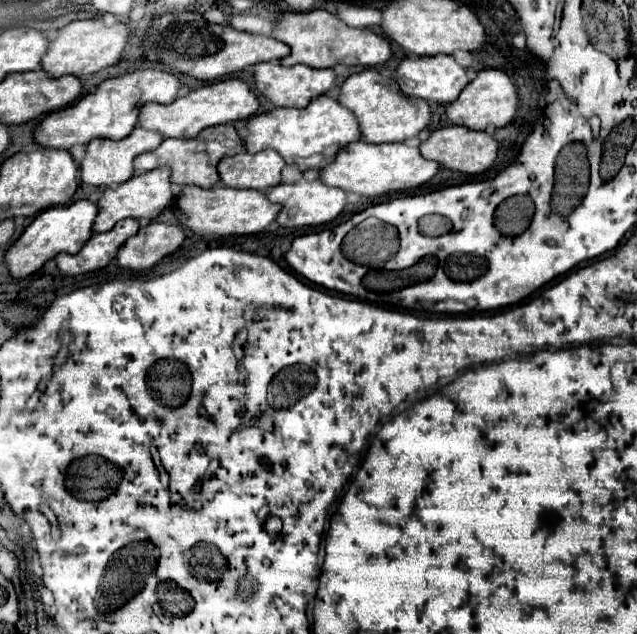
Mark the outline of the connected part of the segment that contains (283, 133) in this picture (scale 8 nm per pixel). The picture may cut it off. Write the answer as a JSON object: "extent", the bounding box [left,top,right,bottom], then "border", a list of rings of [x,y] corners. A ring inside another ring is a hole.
{"extent":[244,95,360,171],"border":[[[320,95],[308,103],[304,109],[284,109],[276,107],[272,111],[254,115],[246,123],[248,135],[244,139],[248,153],[258,153],[262,149],[274,149],[282,155],[288,165],[296,165],[300,171],[322,169],[328,165],[336,151],[352,141],[360,139],[360,131],[354,119],[354,113],[346,111],[336,99]]]}

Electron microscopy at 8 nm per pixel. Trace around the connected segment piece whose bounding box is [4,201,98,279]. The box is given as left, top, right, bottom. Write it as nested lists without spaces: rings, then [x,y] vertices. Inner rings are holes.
[[[74,201],[64,207],[60,205],[42,211],[6,251],[4,263],[8,267],[8,275],[14,279],[24,279],[34,271],[38,271],[46,261],[54,259],[58,253],[70,253],[70,255],[78,253],[84,247],[84,243],[90,239],[96,213],[98,207],[96,203],[90,201]]]

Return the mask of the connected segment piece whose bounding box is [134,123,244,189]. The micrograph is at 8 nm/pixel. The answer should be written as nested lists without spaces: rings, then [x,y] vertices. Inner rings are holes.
[[[226,123],[226,125],[214,125],[208,127],[204,131],[200,131],[200,135],[196,135],[194,139],[164,139],[154,151],[150,153],[142,153],[134,159],[134,169],[136,171],[150,171],[156,167],[170,167],[170,181],[176,185],[196,185],[202,189],[212,189],[218,183],[218,163],[224,157],[236,155],[244,151],[244,143],[238,137],[234,125]]]

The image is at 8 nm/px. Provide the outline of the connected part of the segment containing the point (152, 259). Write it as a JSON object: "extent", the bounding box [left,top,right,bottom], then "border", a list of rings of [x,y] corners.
{"extent":[116,223,184,269],"border":[[[150,223],[130,237],[118,251],[116,261],[124,269],[148,269],[184,241],[184,231],[166,223]]]}

